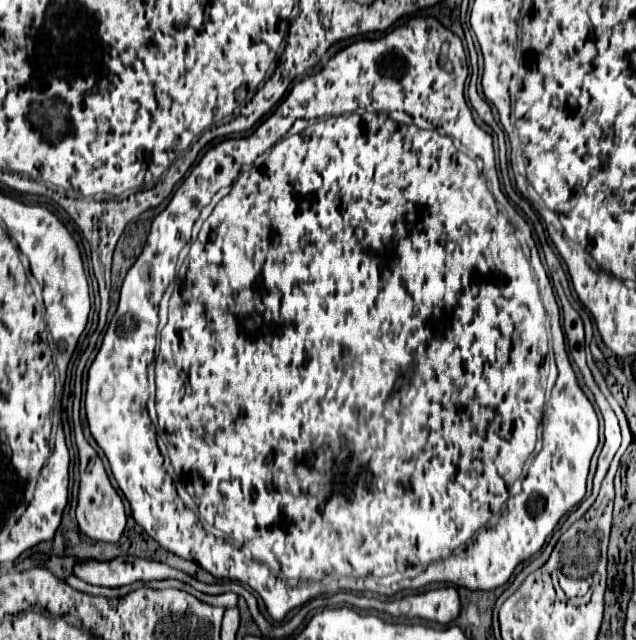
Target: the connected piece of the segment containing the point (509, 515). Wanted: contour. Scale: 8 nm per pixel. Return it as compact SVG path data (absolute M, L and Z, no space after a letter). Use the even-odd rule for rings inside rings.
M413 16L413 18L411 18L411 20L407 20L407 24L401 24L401 26L397 26L397 28L395 28L395 30L391 30L391 32L387 32L387 34L385 34L385 36L381 36L381 38L377 38L377 40L367 40L367 38L363 38L363 40L357 40L357 42L353 42L353 44L349 44L349 46L345 46L345 48L343 48L343 50L339 50L339 52L337 52L337 54L335 54L335 56L331 56L331 58L329 58L329 62L327 62L327 64L325 64L325 66L323 66L323 68L321 68L321 70L319 70L319 72L317 72L317 74L309 74L309 76L305 76L305 78L303 78L303 80L299 80L299 82L295 82L295 86L293 86L293 88L291 88L291 92L289 92L289 94L287 94L287 98L283 98L283 102L281 102L281 104L279 104L279 106L277 106L277 110L275 110L275 112L273 112L273 114L271 114L271 116L267 116L267 118L265 118L265 120L263 120L263 122L261 122L261 124L259 124L259 126L257 126L257 128L255 128L255 130L253 130L253 132L251 132L251 134L247 134L247 136L241 136L241 138L229 138L229 140L223 140L223 142L219 142L219 144L217 144L217 146L213 146L213 148L209 148L209 150L207 150L207 152L205 152L205 154L203 154L203 158L201 158L201 160L199 160L199 162L197 162L197 166L195 166L195 168L193 168L193 170L191 170L191 172L189 172L189 176L187 176L187 178L185 178L185 180L183 180L183 184L181 184L181 186L179 186L179 188L177 188L177 192L175 192L175 194L173 194L173 198L171 198L171 202L169 202L169 204L167 204L167 208L165 208L165 210L163 210L163 212L161 212L161 214L157 214L157 216L155 216L155 220L153 220L153 224L151 224L151 230L149 230L149 236L147 236L147 244L145 244L145 246L143 246L143 252L141 252L141 254L139 254L139 258L137 258L137 260L135 260L135 264L133 264L133 266L131 266L131 268L129 268L129 272L127 272L127 276L125 276L125 282L123 282L123 286L121 286L121 298L119 298L119 306L117 306L117 312L115 312L115 314L113 314L113 320L111 320L111 322L109 322L109 326L107 326L107 332L105 332L105 336L103 336L103 344L101 344L101 348L99 348L99 352L97 352L97 356L95 356L95 360L93 360L93 364L91 364L91 368L89 368L89 380L87 380L87 396L85 396L85 410L87 410L87 420L89 420L89 430L91 430L91 436L93 436L93 438L95 438L95 442L97 442L97 444L99 444L99 448L101 448L101 450L103 450L103 452L105 452L105 456L107 456L107 460L109 460L109 464L111 464L111 470L113 470L113 476L115 476L115 480L117 480L117 484L119 484L119 488L121 488L121 492L123 492L123 494L125 494L125 498L127 498L127 500L129 500L129 504L131 504L131 512L133 512L133 518L135 518L135 522L137 522L137 524L139 524L139 526L143 526L143 528L145 528L145 532L147 532L147 534L149 534L149 536L151 536L151 538L153 538L153 540L157 540L157 542L159 542L159 546L161 546L161 548L165 548L165 550L169 550L169 552L173 552L173 554L177 554L177 556L179 556L179 558L185 558L185 560L193 560L193 562L197 562L197 564L199 564L199 566L201 566L201 568L203 568L203 570L207 570L207 572L209 572L209 574L213 574L213 576L215 576L215 578L227 578L227 580L237 580L237 582L243 582L243 584L247 584L247 586L251 586L251 588L253 588L253 590L255 590L255 592L257 592L257 594L259 594L259 596L261 596L261 598L263 598L263 602L265 602L265 606L267 606L267 612L269 612L269 616L271 616L271 618L273 618L273 620L277 620L277 622L281 622L281 620L283 620L283 618L285 618L285 616L287 616L287 614L289 614L289 612L291 612L291 610L293 610L293 608L299 608L299 606L303 606L303 604L305 604L305 602L307 602L307 600L311 600L311 598L315 598L315 596L319 596L319 594L325 594L325 592L327 592L327 594L333 594L333 592L339 592L339 590L351 590L351 592L365 592L365 590L367 590L367 592L371 592L371 593L373 593L373 594L376 594L376 595L383 595L383 596L394 596L394 595L395 595L395 594L396 594L396 593L398 593L398 592L399 592L399 591L403 591L403 590L413 590L413 591L416 591L416 590L419 590L419 589L421 589L421 588L423 588L423 587L426 587L426 586L427 586L427 585L429 585L429 584L431 584L431 583L434 583L434 582L451 582L451 584L455 584L455 586L463 586L463 588L469 588L469 590L493 590L493 588L497 588L497 586L501 586L501 584L505 584L505 582L507 582L507 580L509 580L509 578L511 578L511 574L513 574L513 570L515 570L515 568L517 568L517 566L519 566L519 564L521 564L521 562L525 562L525 560L529 560L529 558L531 558L531 556L533 556L533 554L535 554L535 552L539 552L539 550L541 550L541 546L543 546L543 542L545 542L545 538L547 538L547 536L549 536L549 534L551 534L551 532L553 532L553 528L555 528L555 526L557 526L557 522L559 522L559 520L561 520L561 516L563 516L563 514L567 514L567 512L569 512L569 510L571 510L571 508L573 508L573 506L577 506L577 504L579 504L579 502L581 502L581 500L583 500L583 496L585 496L585 478L587 478L587 474L589 474L589 462L591 462L591 456L593 456L593 452L595 452L595 448L597 448L597 442L599 442L599 438L597 438L597 414L595 414L595 408L593 408L593 404L591 404L591 402L589 402L589 398L587 398L587 396L585 396L585 394L583 394L583 390L581 390L581 388L579 388L579 384L577 384L577 378L575 378L575 372L573 372L573 368L571 368L571 364L569 364L569 356L567 356L567 348L566 348L566 343L565 343L565 336L564 336L564 332L563 332L563 329L562 329L562 325L561 325L561 323L560 323L560 312L559 312L559 308L557 308L557 302L555 302L555 296L554 296L554 294L553 294L553 287L552 287L552 285L551 285L551 283L550 283L550 279L549 279L549 277L548 277L548 275L547 275L547 272L546 272L546 270L545 270L545 268L544 268L544 266L543 266L543 265L542 265L542 262L541 262L541 260L540 260L540 257L539 257L539 253L538 253L538 249L537 249L537 245L536 245L536 243L535 243L535 241L534 241L534 239L533 239L533 237L532 237L532 228L531 228L531 225L530 225L530 224L529 224L529 223L528 223L528 222L527 222L527 220L526 220L526 219L525 219L525 218L524 218L524 217L522 217L522 216L521 216L521 215L520 215L520 214L519 214L519 213L518 213L518 212L517 212L517 211L516 211L516 210L515 210L515 208L514 208L514 207L513 207L513 206L512 206L512 205L511 205L511 203L510 203L510 201L509 201L509 199L508 199L508 198L507 198L507 196L506 196L506 195L505 195L505 194L504 194L504 193L503 193L503 191L502 191L502 190L501 190L501 186L500 186L500 182L499 182L499 179L498 179L498 171L497 171L497 167L496 167L496 160L495 160L495 153L494 153L494 148L493 148L493 139L492 139L492 137L491 137L491 136L490 136L490 135L489 135L489 134L487 134L487 132L485 132L485 130L481 130L481 128L479 128L479 126L477 126L477 124L475 124L475 122L473 122L473 118L471 118L471 108L469 108L469 106L467 106L467 102L465 102L465 98L463 98L463 84L465 84L465 80L467 80L467 56L465 56L465 52L463 52L463 42L462 42L462 41L461 41L461 40L459 40L459 38L457 38L457 36L455 36L455 34L453 34L453 32L451 32L451 30L449 30L449 28L445 28L445 26L443 26L443 24L441 24L441 22L439 22L439 20L437 20L437 18L433 18L433 16ZM299 118L305 118L305 120L311 120L311 118L321 118L321 120L319 120L319 122L295 122L295 120L299 120ZM223 186L231 186L231 192L229 192L229 194L227 194L227 196L225 196L225 198L221 198L221 200L219 200L219 204L217 204L217 206L215 206L215 210L213 210L213 214L211 214L211 216L213 216L213 220L207 220L207 222L205 222L205 224L203 224L203 234L199 234L199 238L201 238L201 240L197 240L197 242L201 242L201 248L195 248L195 246L193 246L193 250L191 250L191 254L189 254L189 264L185 264L185 276L183 276L183 278L181 278L181 282L179 282L179 294L173 294L173 298L171 298L171 296L172 296L172 293L173 293L173 291L174 291L174 288L175 288L175 284L174 284L174 283L173 283L173 284L171 284L171 283L172 283L172 282L174 282L174 280L175 280L175 277L176 277L176 264L177 264L177 256L179 256L179 252L181 252L181 248L183 248L183 246L185 246L185 244L187 244L187 242L189 242L189 240L191 240L191 233L192 233L192 228L193 228L193 225L194 225L194 224L195 224L195 222L196 222L196 221L197 221L197 219L198 219L198 218L199 218L199 212L201 212L201 208L203 208L203 206L205 206L205 204L207 204L207 202L209 202L209 200L211 200L211 198L213 198L213 196L215 196L215 192L217 192L217 190L221 190L221 188L223 188ZM157 322L159 322L159 324L158 324L158 332L159 332L159 333L160 333L160 332L161 332L161 344L159 344L159 356L157 356L157 366L155 366L155 362L154 362L154 360L155 360L155 349L156 349L156 342L157 342L157 340L156 340L156 338L157 338ZM547 352L549 352L549 354L548 354L548 357L549 357L549 355L550 355L550 354L551 354L551 355L553 355L553 356L554 356L554 359L555 359L555 360L557 360L557 368L559 368L559 376L557 376L557 380L555 380L555 386L553 386L553 390L551 390L551 398L548 398L548 399L547 399L547 400L546 400L546 403L547 403L547 406L545 406L545 405L546 405L546 403L545 403L545 386L546 386L546 388L547 388L547 381L548 381L548 378L547 378L547 374L549 374L549 371L550 371L550 365L549 365L549 364L547 364ZM158 418L159 418L159 430L161 430L161 436L163 436L163 442L165 442L165 446L167 446L167 452L169 452L169 458L171 458L171 464L173 464L173 469L174 469L174 473L175 473L175 475L174 475L174 477L171 477L171 476L169 476L169 474L167 474L167 472L165 472L165 468L163 468L163 454L161 454L161 452L159 452L159 448L157 448L157 444L155 444L155 426L157 426L157 423L158 423ZM541 424L543 424L543 442L542 442L542 446L543 446L543 448L541 448L541 450L540 450L540 451L541 451L541 452L540 452L540 451L535 451L535 448L536 448L536 445L535 445L535 440L538 440L538 439L539 439L539 438L538 438L538 434L537 434L537 426L539 426L539 428L540 428L540 427L541 427L541 428L542 428L542 425L541 425ZM171 478L172 478L172 479L173 479L173 482L174 482L174 479L175 479L175 478L179 478L179 479L180 479L180 478L181 478L181 481L182 481L182 484L185 484L185 488L187 488L187 492L189 492L189 494L191 494L191 496L193 496L193 500L194 500L194 502L195 502L195 505L196 505L196 507L197 507L197 508L196 508L196 509L195 509L195 510L193 510L193 509L191 509L191 508L189 508L189 507L187 507L187 506L186 506L186 505L185 505L185 504L183 504L183 500L182 500L182 499L181 499L181 497L180 497L180 496L179 496L179 494L178 494L178 492L177 492L177 490L175 490L175 486L173 486L173 482L171 482ZM515 480L521 480L521 483L522 483L522 482L523 482L523 490L521 490L521 494L517 494L517 496L513 496L513 498L509 498L509 497L510 497L510 488L511 488L511 484L513 484L513 482L515 482ZM207 524L211 524L211 526L215 526L215 528L217 528L217 530L221 530L221 532L223 532L223 534L225 534L225 539L224 539L224 538L223 538L223 537L221 537L221 536L217 536L217 535L214 535L214 534L213 534L213 533L211 533L211 531L210 531L210 530L209 530L209 532L207 532L207 530L208 530L208 529L210 529L210 528L209 528L209 527L210 527L210 526L207 526ZM463 544L467 544L467 546L465 546L465 548L463 548L463 550L461 550L461 552L455 552L455 550L457 550L457 548L459 548L459 546L463 546Z

